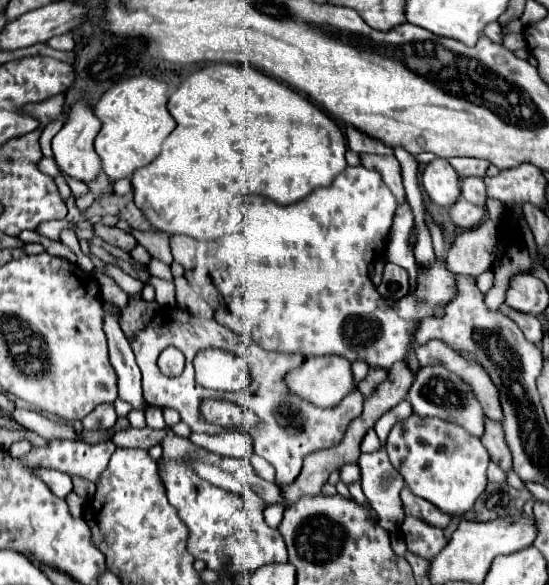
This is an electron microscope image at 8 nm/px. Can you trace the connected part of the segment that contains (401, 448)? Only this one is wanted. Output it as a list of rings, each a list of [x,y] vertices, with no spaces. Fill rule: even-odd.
[[[412,414],[404,422],[398,422],[388,434],[388,456],[416,496],[426,498],[450,516],[472,510],[488,484],[486,468],[490,456],[480,438],[440,418],[420,418]]]

